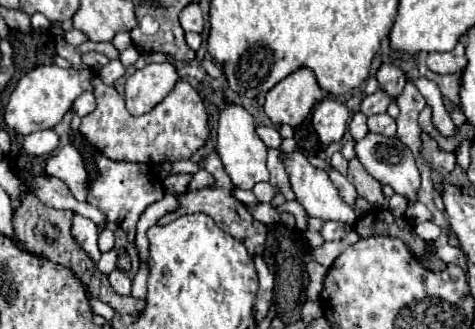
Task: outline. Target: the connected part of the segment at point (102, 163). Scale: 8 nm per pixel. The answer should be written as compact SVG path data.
M98 153L96 155L96 167L100 171L98 179L90 185L90 191L88 191L88 203L98 207L104 217L108 221L114 221L118 223L118 227L126 233L128 241L134 243L134 237L136 237L136 223L142 215L142 211L160 201L164 197L164 187L162 187L162 181L160 177L154 173L152 165L148 163L124 163L124 161L112 161L108 159L106 155Z

